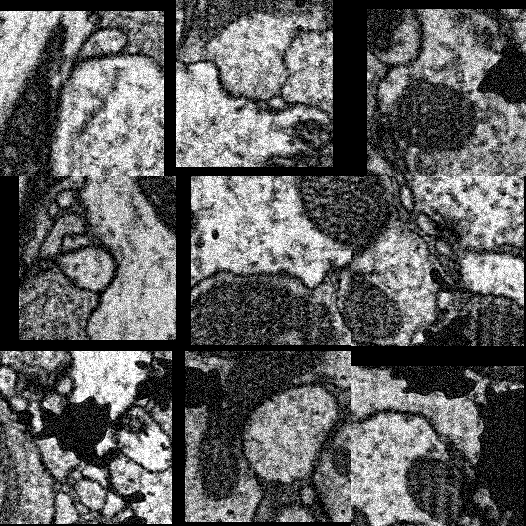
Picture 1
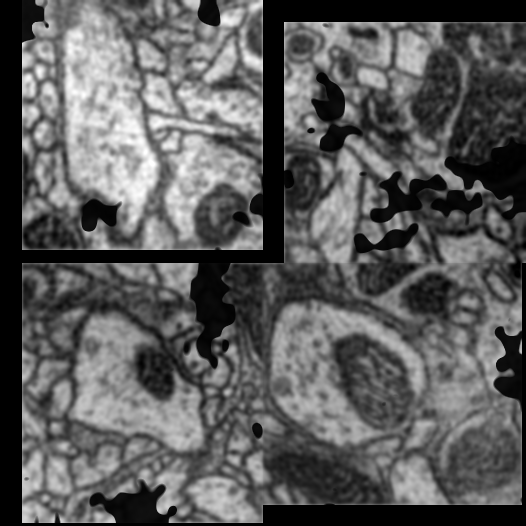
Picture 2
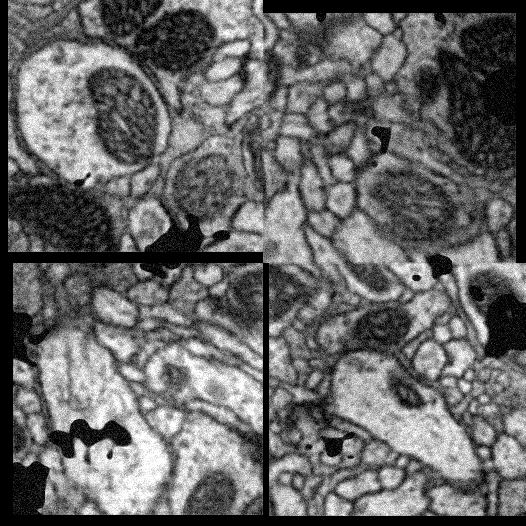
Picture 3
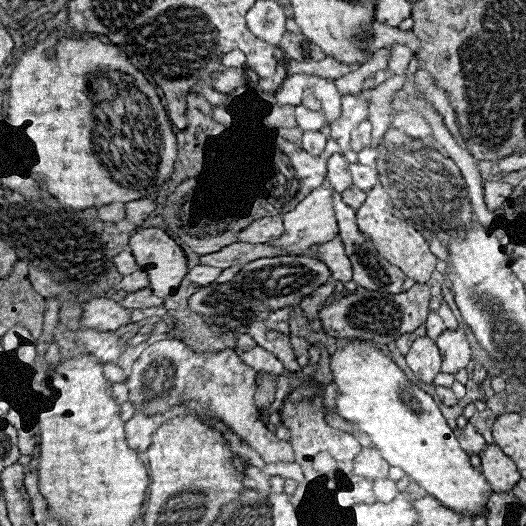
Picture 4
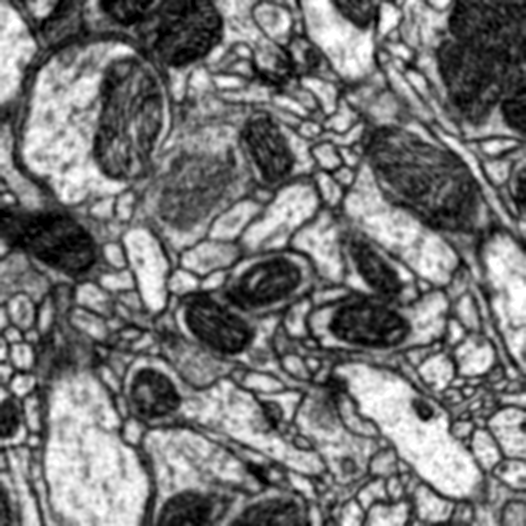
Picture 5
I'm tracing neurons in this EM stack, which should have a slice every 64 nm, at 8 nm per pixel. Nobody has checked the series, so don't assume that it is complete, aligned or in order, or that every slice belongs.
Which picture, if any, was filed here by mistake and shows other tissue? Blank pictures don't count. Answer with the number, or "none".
1

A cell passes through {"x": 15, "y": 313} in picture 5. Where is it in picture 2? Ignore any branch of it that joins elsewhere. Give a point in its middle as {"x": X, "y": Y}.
{"x": 45, "y": 49}

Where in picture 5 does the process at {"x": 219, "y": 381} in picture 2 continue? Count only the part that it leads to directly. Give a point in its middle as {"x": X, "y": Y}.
{"x": 475, "y": 354}

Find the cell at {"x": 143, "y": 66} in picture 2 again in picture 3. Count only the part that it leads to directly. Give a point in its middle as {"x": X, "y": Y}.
{"x": 109, "y": 305}

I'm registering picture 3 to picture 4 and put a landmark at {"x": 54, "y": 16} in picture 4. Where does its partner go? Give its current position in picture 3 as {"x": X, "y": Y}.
{"x": 61, "y": 22}

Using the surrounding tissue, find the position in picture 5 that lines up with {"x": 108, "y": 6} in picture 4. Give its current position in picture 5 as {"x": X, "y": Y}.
{"x": 122, "y": 0}

